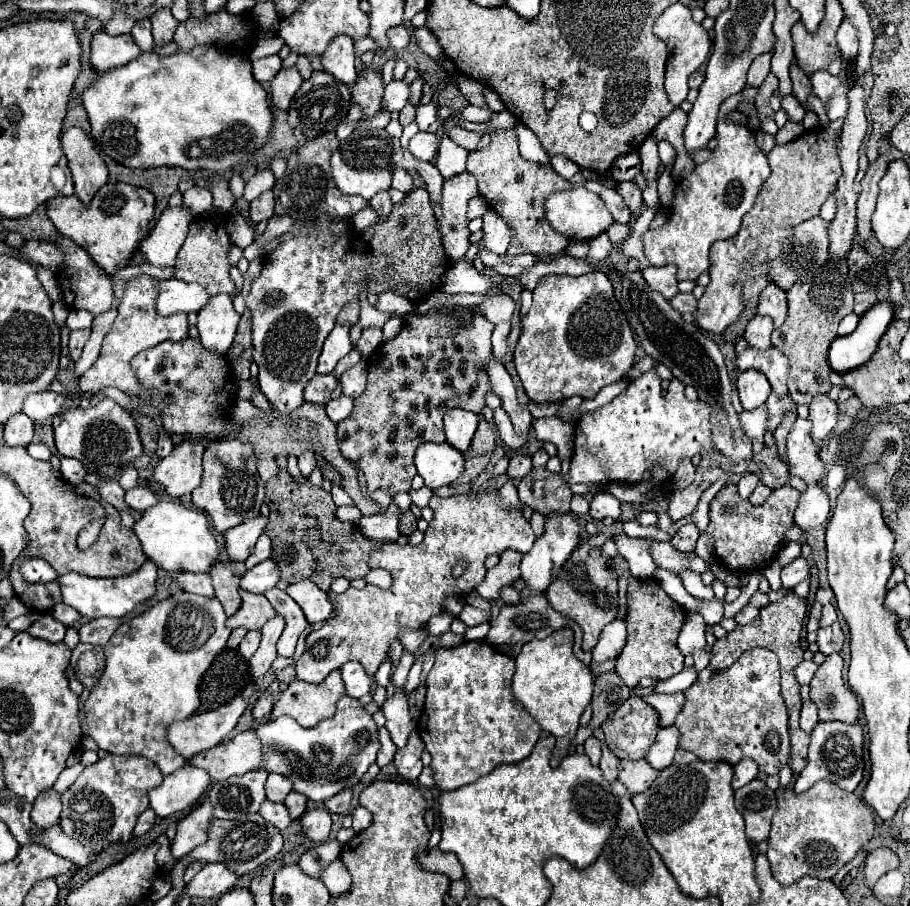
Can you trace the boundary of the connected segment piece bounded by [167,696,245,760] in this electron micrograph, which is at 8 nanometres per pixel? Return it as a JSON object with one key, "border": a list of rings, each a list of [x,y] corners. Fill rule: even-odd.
{"border":[[[237,696],[215,710],[193,714],[183,722],[173,722],[167,730],[167,742],[179,756],[191,760],[195,754],[201,754],[223,742],[237,726],[243,710],[245,702],[241,696]]]}

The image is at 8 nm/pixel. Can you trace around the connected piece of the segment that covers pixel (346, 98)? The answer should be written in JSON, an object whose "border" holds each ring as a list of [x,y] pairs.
{"border":[[[313,72],[311,78],[301,84],[293,98],[293,104],[289,106],[289,126],[293,130],[301,130],[307,138],[317,138],[325,132],[335,130],[337,124],[341,124],[343,118],[347,116],[349,108],[351,108],[349,88],[327,72]]]}

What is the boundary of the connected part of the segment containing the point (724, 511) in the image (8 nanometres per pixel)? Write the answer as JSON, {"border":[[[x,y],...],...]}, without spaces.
{"border":[[[733,484],[723,486],[711,502],[711,522],[707,526],[707,532],[715,536],[719,562],[723,562],[723,566],[729,566],[735,572],[765,568],[783,546],[783,534],[793,524],[793,512],[797,508],[799,494],[799,490],[785,484],[783,488],[771,492],[765,506],[751,506],[749,500],[743,500],[737,494],[737,488]]]}

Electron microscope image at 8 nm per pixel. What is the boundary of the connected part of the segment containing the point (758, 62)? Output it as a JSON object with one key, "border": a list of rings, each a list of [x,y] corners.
{"border":[[[761,54],[753,60],[753,64],[749,68],[749,74],[747,74],[747,86],[759,88],[763,84],[763,80],[769,74],[769,58],[771,58],[771,54]]]}

